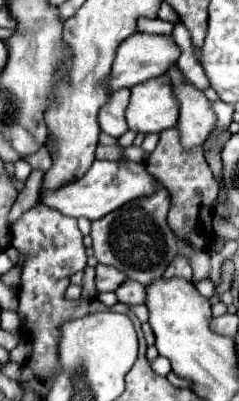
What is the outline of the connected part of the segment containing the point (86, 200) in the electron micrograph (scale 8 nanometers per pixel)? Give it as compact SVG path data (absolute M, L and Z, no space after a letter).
M128 159L94 161L90 171L76 183L64 185L56 191L46 191L46 195L42 195L42 203L52 209L58 209L60 213L64 213L68 217L76 217L76 219L86 217L90 221L96 221L96 219L102 219L104 215L116 211L118 207L126 205L128 201L154 195L154 191L158 187L160 187L158 179L154 179L154 175L150 175L146 171L144 163L136 163L136 161L128 161Z

